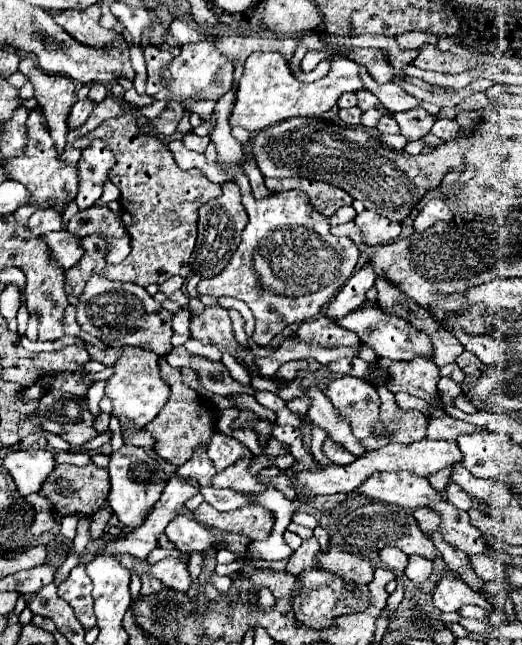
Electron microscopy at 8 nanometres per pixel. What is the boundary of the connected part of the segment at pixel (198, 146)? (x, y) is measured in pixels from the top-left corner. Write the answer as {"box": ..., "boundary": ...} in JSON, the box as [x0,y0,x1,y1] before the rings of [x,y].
{"box":[183,133,210,153],"boundary":[[[188,133],[187,135],[185,135],[185,137],[183,138],[183,143],[184,145],[192,150],[192,151],[196,151],[198,153],[204,153],[206,150],[207,145],[210,142],[210,138],[209,137],[201,137],[196,135],[195,133]]]}

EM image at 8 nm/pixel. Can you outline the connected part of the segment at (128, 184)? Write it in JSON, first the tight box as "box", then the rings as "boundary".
{"box":[64,113,222,297],"boundary":[[[132,113],[102,121],[94,131],[76,139],[74,147],[82,151],[92,139],[104,139],[108,149],[116,155],[116,163],[112,171],[108,171],[108,179],[120,189],[120,203],[124,209],[122,221],[130,233],[132,251],[122,263],[108,265],[104,259],[106,241],[100,235],[84,237],[82,261],[64,273],[66,293],[78,297],[92,275],[100,275],[110,281],[130,281],[140,287],[148,287],[150,283],[160,285],[174,275],[186,277],[190,273],[190,255],[196,243],[198,209],[208,203],[208,199],[216,199],[222,187],[210,183],[204,175],[200,175],[200,171],[182,171],[160,139],[138,133],[138,123]]]}

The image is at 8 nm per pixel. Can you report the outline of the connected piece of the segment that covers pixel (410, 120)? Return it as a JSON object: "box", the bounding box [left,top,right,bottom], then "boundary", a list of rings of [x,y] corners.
{"box":[393,105,435,141],"boundary":[[[420,105],[404,112],[393,114],[400,132],[410,141],[419,140],[431,131],[435,118]]]}

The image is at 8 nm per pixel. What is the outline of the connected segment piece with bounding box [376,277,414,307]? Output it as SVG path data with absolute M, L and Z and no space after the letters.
M382 277L376 279L376 289L378 289L378 303L384 305L384 307L396 307L398 301L408 301L410 305L414 305L412 299L408 299L404 293L400 293L392 283L384 281Z

